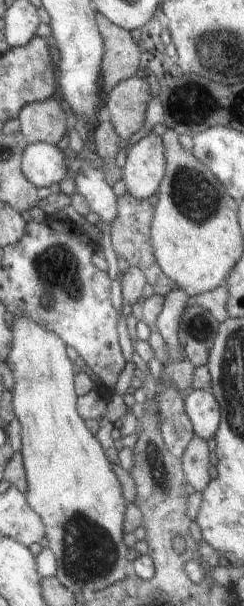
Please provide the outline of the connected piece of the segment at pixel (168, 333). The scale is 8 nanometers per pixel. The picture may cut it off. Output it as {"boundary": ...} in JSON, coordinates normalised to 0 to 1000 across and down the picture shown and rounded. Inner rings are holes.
{"boundary":[[[705,477],[676,490],[664,513],[652,515],[639,545],[660,550],[660,556],[676,559],[689,578],[701,584],[705,597],[734,596],[762,589],[738,574],[725,561],[725,550],[742,540],[742,526],[750,515],[762,512],[775,498],[775,485],[746,477]]]}

